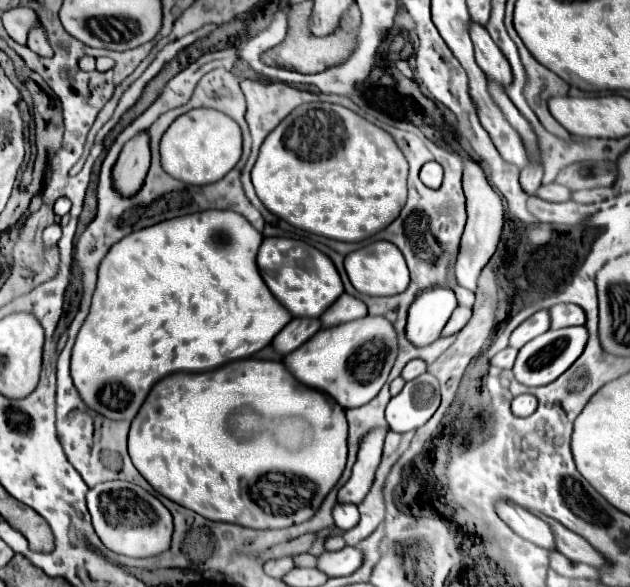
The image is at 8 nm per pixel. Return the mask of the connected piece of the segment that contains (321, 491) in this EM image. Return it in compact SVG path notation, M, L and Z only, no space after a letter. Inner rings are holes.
M248 358L248 360L228 362L216 370L202 372L202 374L176 372L156 382L154 388L150 390L140 412L132 420L132 428L128 436L128 452L136 470L148 480L148 484L158 494L170 498L172 502L184 508L198 512L208 520L242 524L246 528L258 528L258 530L288 528L288 526L306 522L316 514L326 494L340 480L342 470L346 466L348 422L342 406L336 404L336 416L332 416L332 410L334 408L328 402L328 398L300 384L294 376L290 376L290 372L284 368L282 362ZM238 408L250 408L256 414L264 416L266 420L274 420L280 416L300 416L310 424L316 424L316 442L306 444L308 448L298 452L280 450L280 444L274 444L274 438L268 430L258 432L250 440L240 440L236 434L232 434L232 430L228 430L228 418ZM252 478L256 478L254 482L258 482L258 478L266 478L268 480L266 488L276 488L276 490L262 492L262 498L264 500L268 498L266 504L270 504L270 500L276 504L274 508L268 508L268 512L264 510L266 506L260 506L250 496L250 488L244 486L246 482L252 482Z

